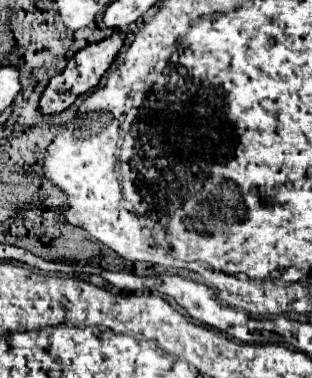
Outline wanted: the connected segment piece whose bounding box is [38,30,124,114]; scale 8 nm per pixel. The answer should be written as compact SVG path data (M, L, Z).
M114 30L110 38L106 38L106 40L102 40L102 42L96 42L96 44L88 44L86 48L82 48L80 52L76 52L76 54L72 56L72 60L68 62L68 66L66 66L58 76L54 76L54 78L48 82L48 86L44 88L44 92L42 92L42 96L40 96L40 104L38 104L38 106L40 106L40 114L58 114L58 112L66 110L68 106L72 106L74 100L76 100L80 94L92 90L92 88L100 82L102 74L104 74L104 72L110 68L110 64L114 62L114 58L116 58L118 50L122 48L122 44L124 44L124 34L118 32L118 30Z

